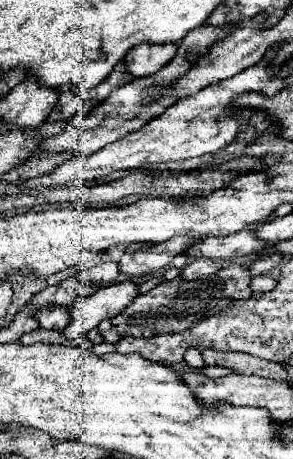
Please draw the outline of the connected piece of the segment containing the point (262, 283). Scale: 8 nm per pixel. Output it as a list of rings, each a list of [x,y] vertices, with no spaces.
[[[257,275],[253,279],[253,295],[263,295],[267,291],[273,291],[275,285],[277,285],[277,281],[273,277],[269,277],[269,275]]]

